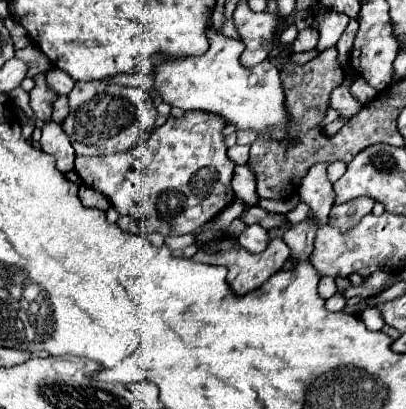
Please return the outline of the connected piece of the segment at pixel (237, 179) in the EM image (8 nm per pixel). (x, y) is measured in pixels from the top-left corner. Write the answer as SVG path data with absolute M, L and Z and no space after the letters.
M238 165L234 169L234 179L232 179L232 189L236 197L244 199L244 203L256 205L258 203L258 193L256 193L256 177L246 165Z

